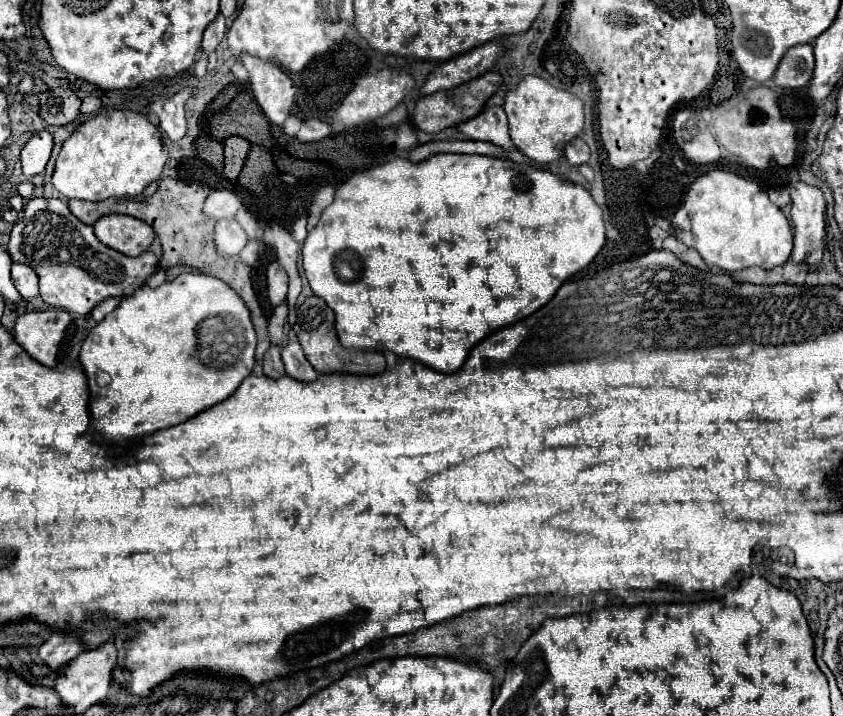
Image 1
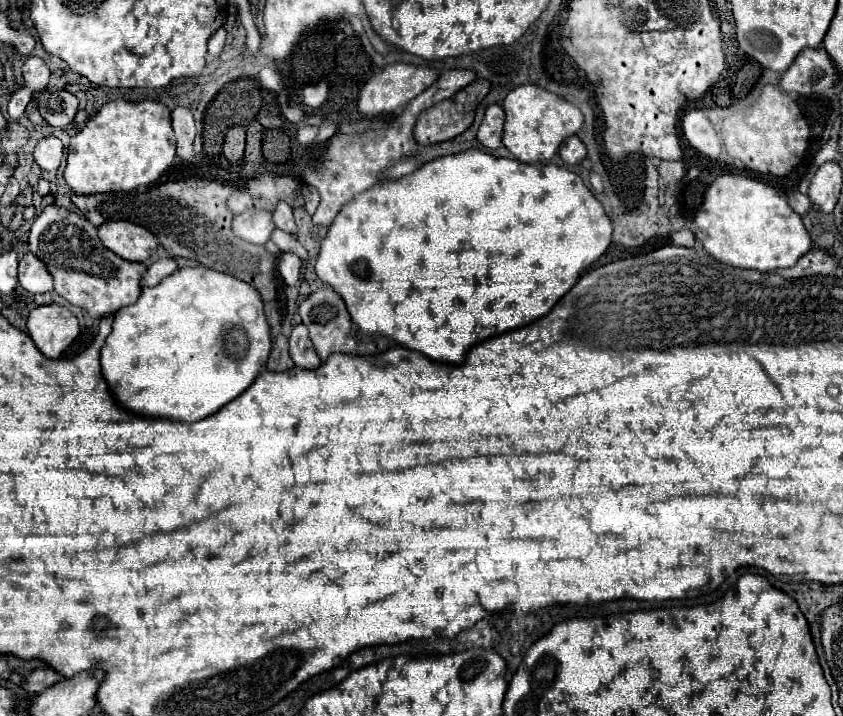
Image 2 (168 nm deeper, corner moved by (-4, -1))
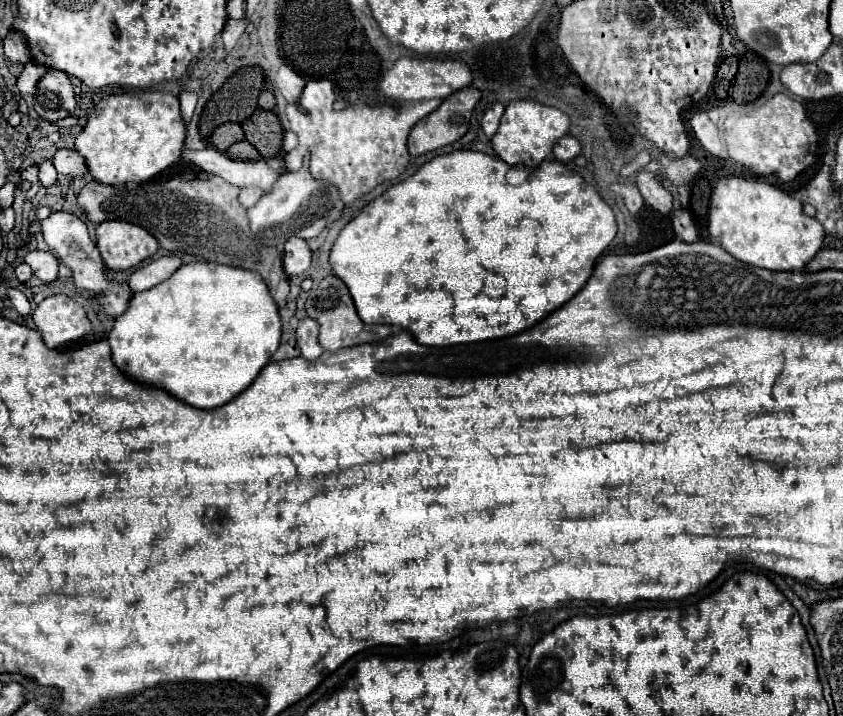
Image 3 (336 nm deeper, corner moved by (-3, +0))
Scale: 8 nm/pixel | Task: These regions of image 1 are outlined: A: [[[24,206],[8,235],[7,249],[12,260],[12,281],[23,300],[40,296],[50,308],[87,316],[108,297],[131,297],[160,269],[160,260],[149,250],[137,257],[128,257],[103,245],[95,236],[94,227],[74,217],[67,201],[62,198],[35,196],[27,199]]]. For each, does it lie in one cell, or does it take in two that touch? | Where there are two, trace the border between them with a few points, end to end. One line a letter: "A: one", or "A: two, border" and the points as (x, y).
A: two, border (12, 264), (14, 262), (26, 264), (34, 272), (38, 279), (39, 295)

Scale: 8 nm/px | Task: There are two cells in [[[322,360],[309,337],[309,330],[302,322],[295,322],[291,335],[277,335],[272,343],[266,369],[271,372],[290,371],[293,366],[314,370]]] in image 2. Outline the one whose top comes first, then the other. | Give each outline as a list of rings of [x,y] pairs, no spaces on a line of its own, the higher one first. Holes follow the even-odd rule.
[[[295,322],[289,339],[289,352],[293,363],[306,370],[314,370],[322,360],[319,358],[314,344],[309,337],[309,330],[302,322]]]
[[[283,334],[277,335],[272,343],[271,353],[267,359],[266,369],[271,372],[290,371],[293,363],[289,352],[289,339]]]

